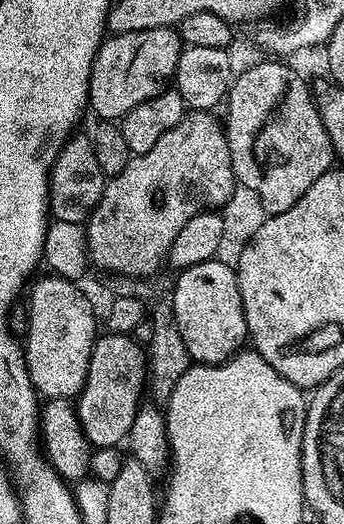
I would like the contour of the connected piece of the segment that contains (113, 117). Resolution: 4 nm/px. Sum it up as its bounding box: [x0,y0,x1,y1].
[89,28,183,122]

